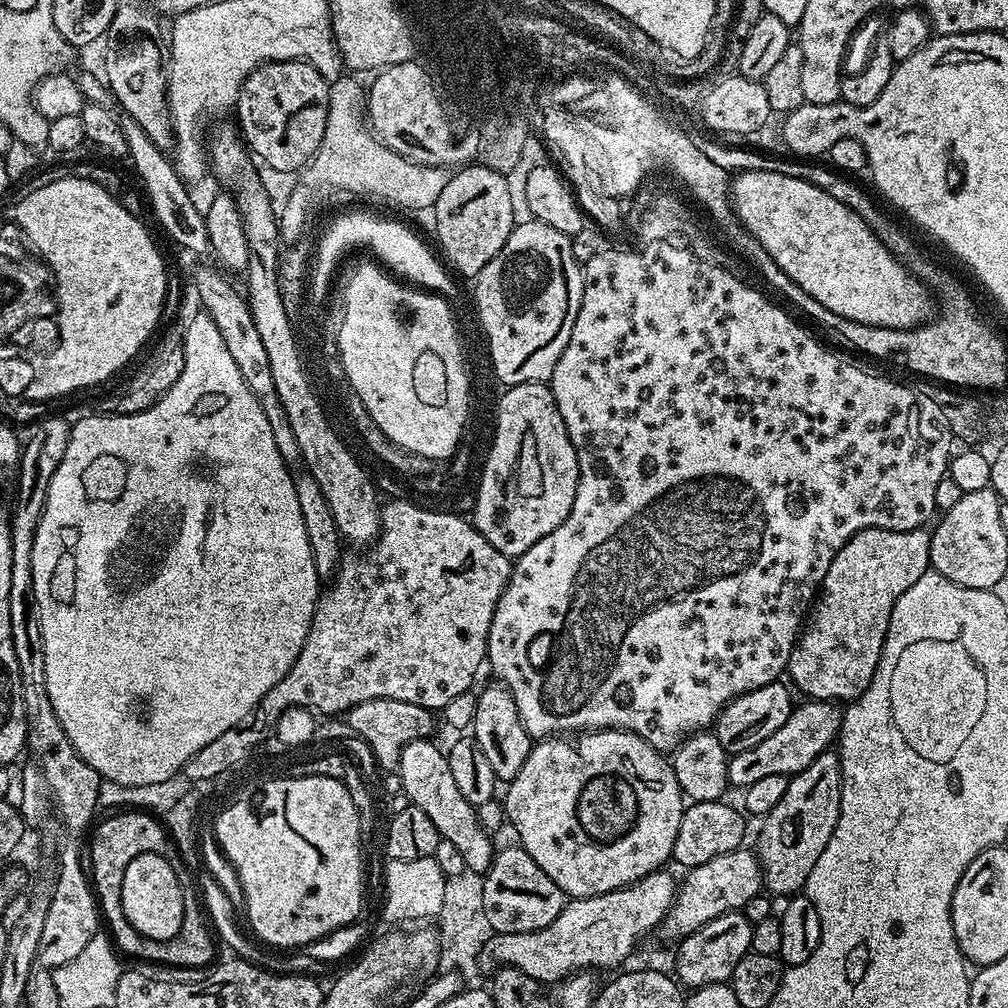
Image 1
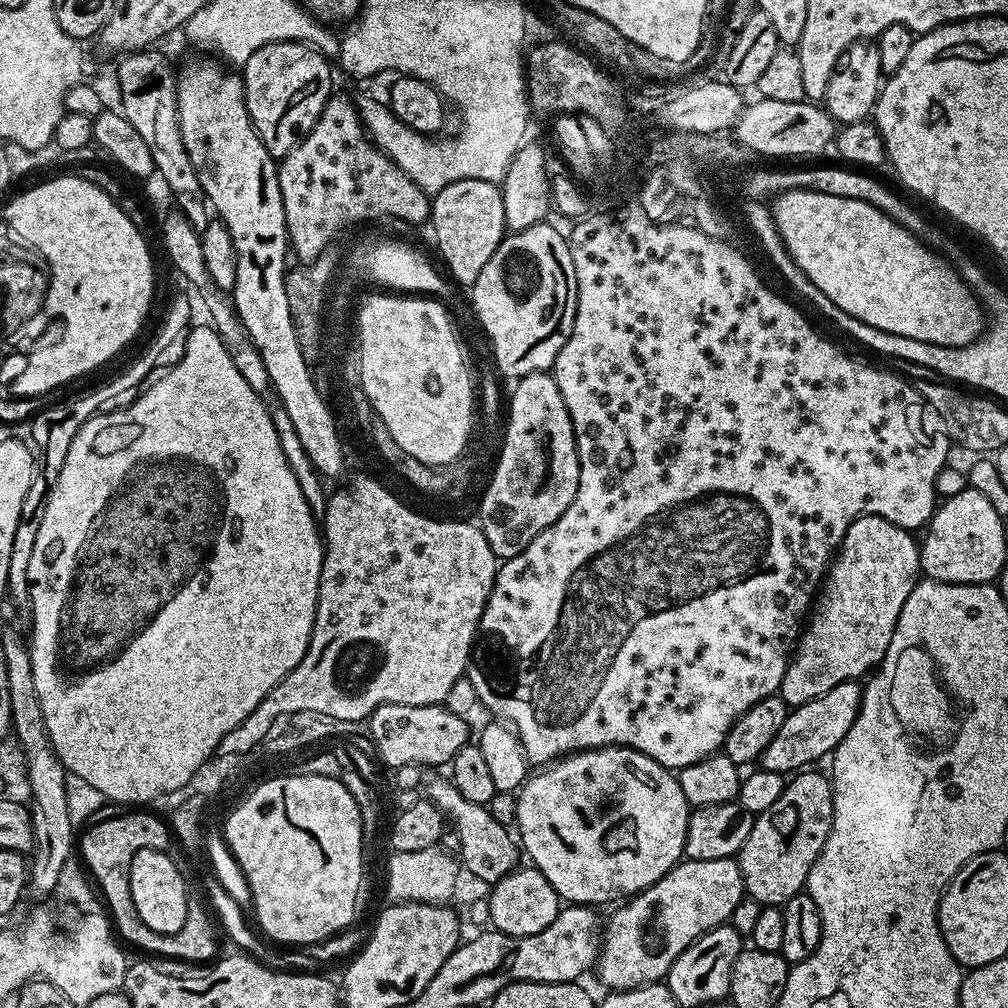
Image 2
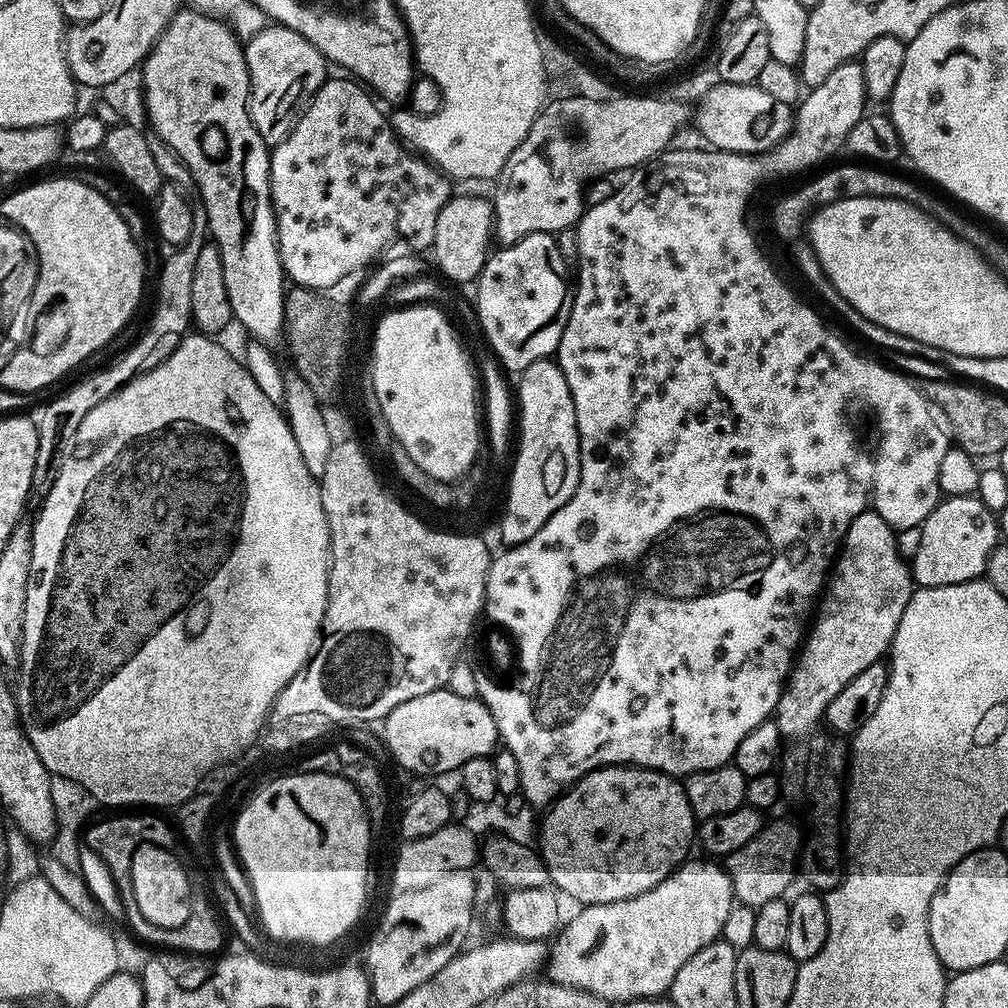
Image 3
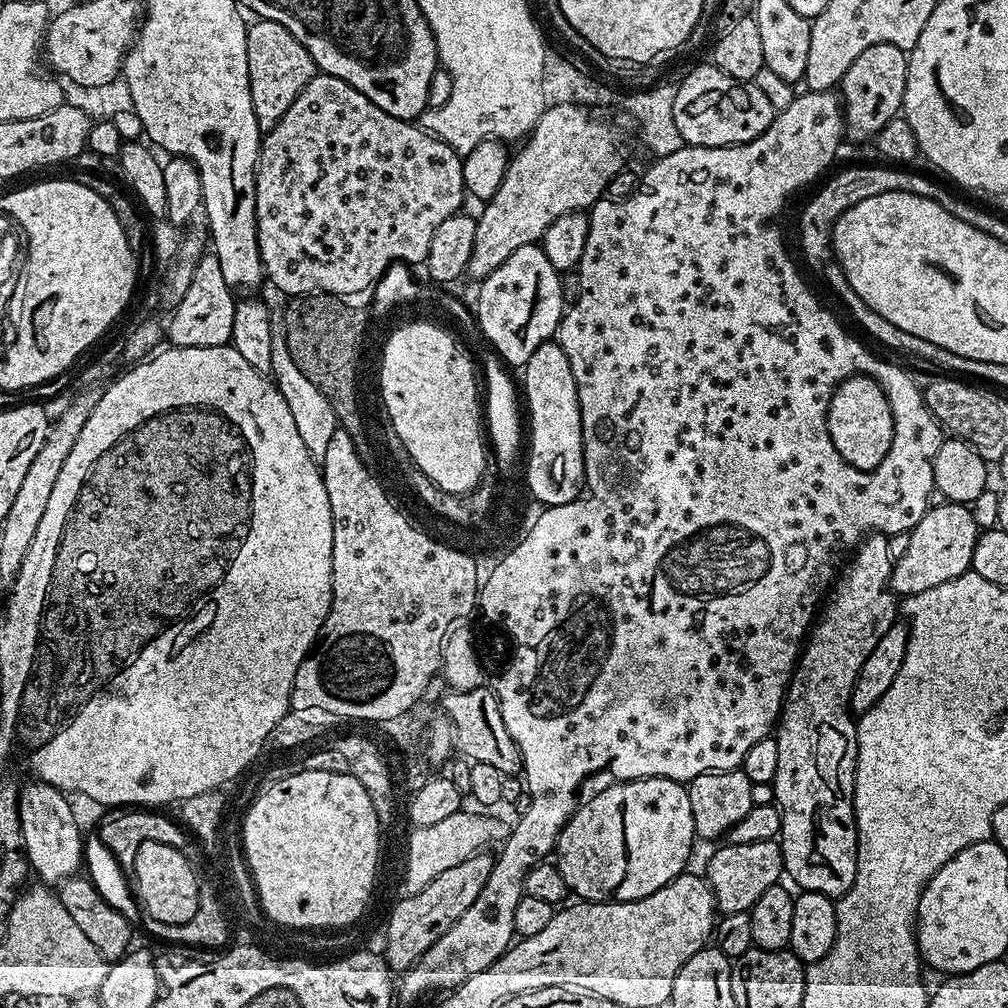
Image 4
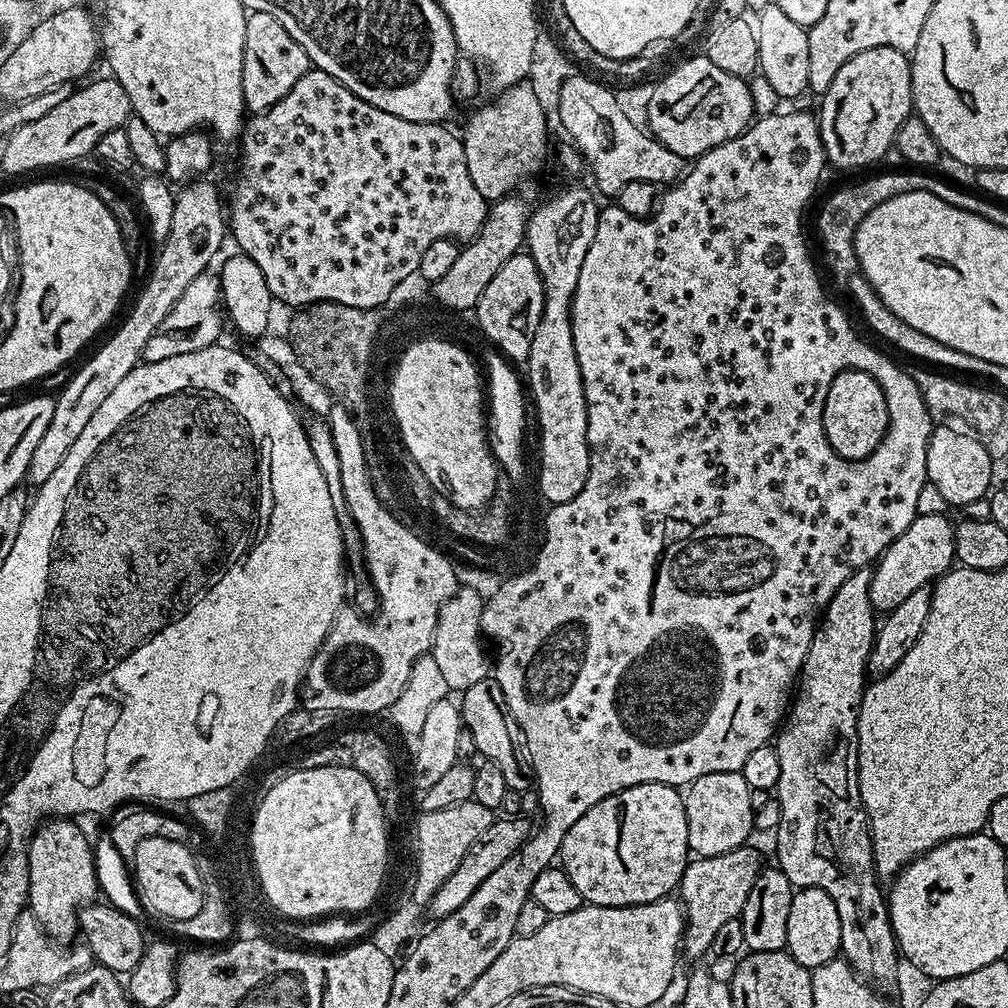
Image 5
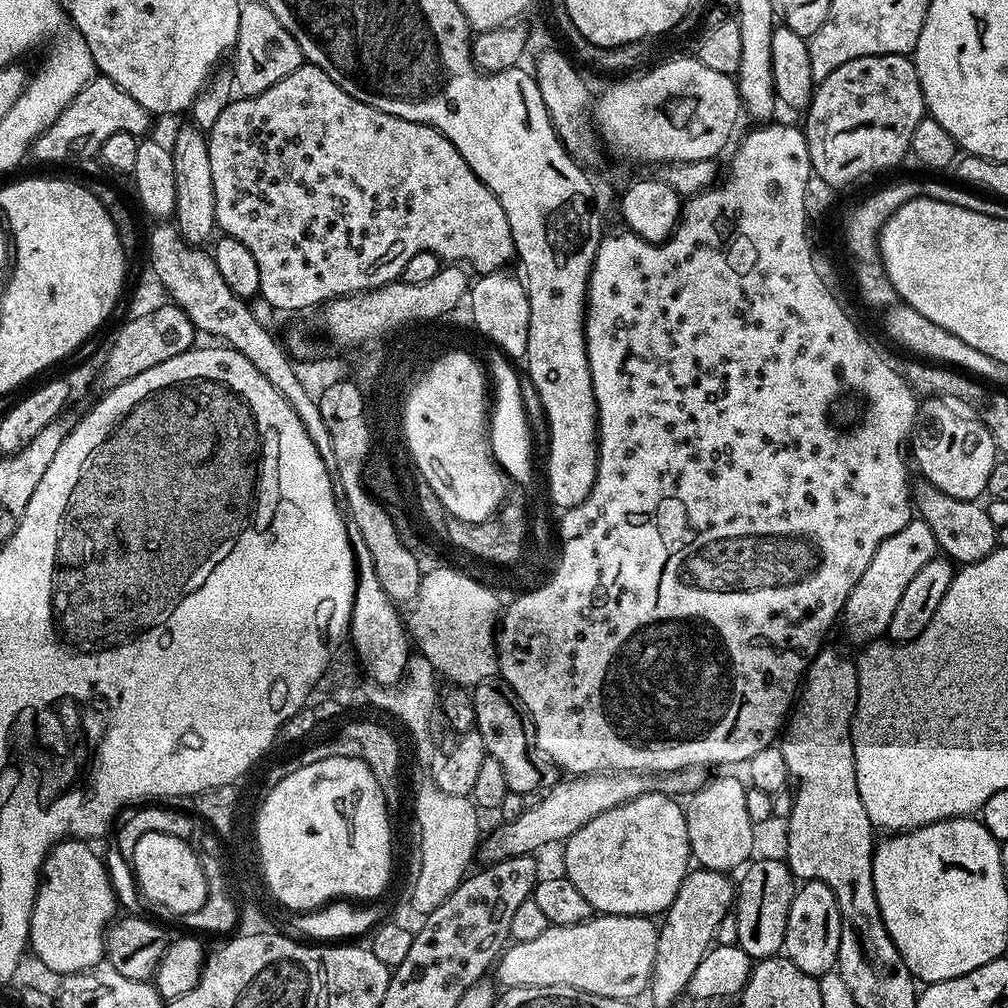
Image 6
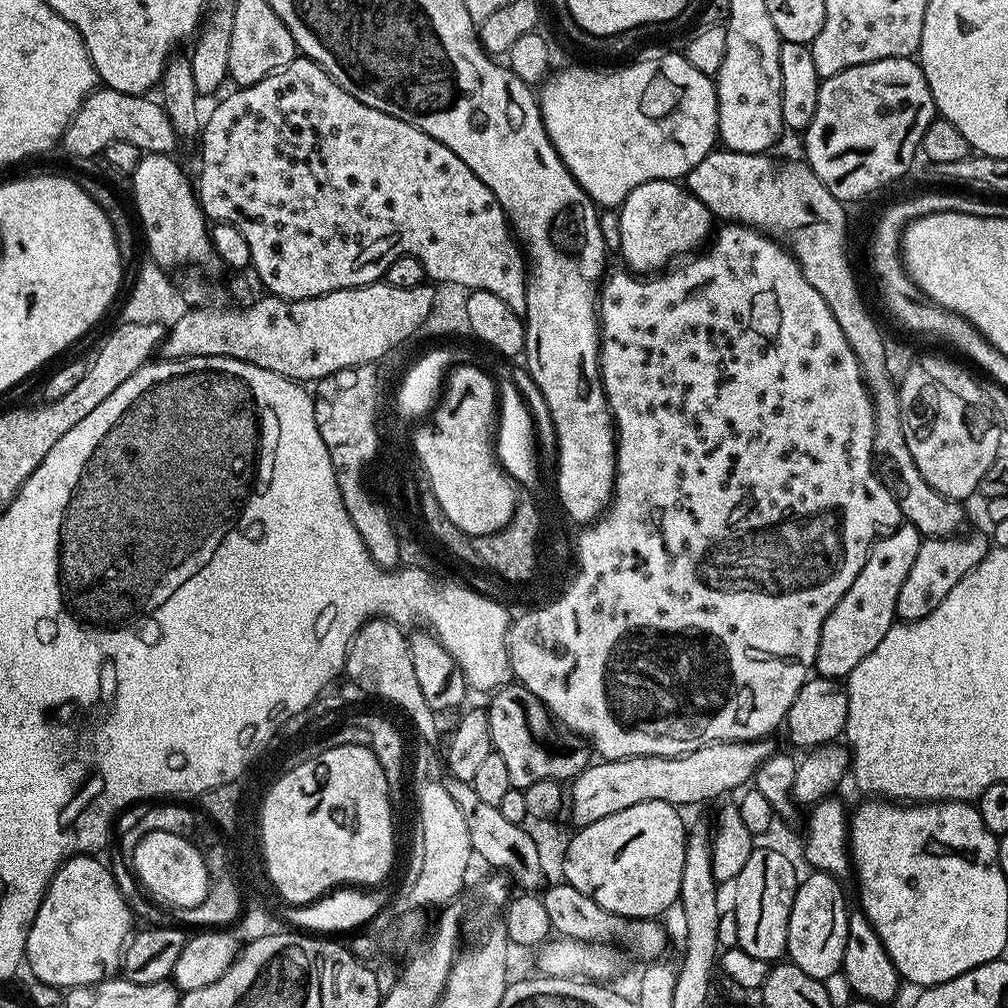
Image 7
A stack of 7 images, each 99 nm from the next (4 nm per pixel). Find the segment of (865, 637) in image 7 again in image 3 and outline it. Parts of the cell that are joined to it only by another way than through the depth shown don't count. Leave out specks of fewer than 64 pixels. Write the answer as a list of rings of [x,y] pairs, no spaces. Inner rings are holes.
[[[973,494],[970,496],[950,496],[941,499],[937,504],[935,510],[924,519],[923,524],[918,529],[918,535],[920,535],[920,545],[916,548],[916,553],[910,556],[910,567],[912,569],[913,581],[921,588],[937,588],[938,586],[950,586],[951,584],[965,584],[971,580],[979,580],[988,571],[988,559],[990,554],[996,549],[998,543],[998,520],[997,517],[991,512],[984,503],[980,501],[979,496]]]

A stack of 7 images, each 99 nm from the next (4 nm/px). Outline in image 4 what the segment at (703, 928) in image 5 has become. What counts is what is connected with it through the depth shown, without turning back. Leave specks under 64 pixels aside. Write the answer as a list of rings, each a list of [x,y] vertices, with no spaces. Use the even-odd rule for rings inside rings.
[[[776,840],[766,842],[746,842],[745,844],[725,843],[708,860],[706,879],[712,887],[716,907],[721,913],[747,912],[770,890],[770,886],[781,883],[784,859]]]

